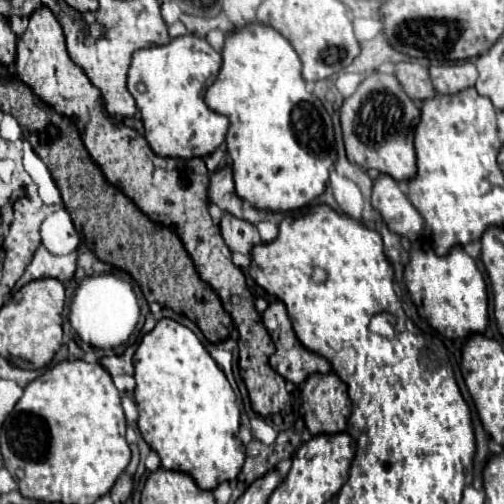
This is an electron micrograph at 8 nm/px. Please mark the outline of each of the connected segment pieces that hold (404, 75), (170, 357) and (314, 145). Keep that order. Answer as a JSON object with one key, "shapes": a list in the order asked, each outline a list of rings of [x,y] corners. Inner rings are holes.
{"shapes":[[[[415,61],[395,63],[395,77],[405,89],[405,93],[415,101],[423,101],[435,95],[435,87],[431,85],[427,69]]],[[[161,319],[149,333],[143,335],[135,355],[135,403],[139,409],[139,431],[147,445],[157,451],[161,465],[171,471],[189,473],[201,489],[215,489],[223,481],[239,475],[245,461],[245,447],[237,437],[240,427],[240,404],[225,373],[217,367],[199,337],[185,325],[173,319]]],[[[255,23],[227,37],[221,55],[223,65],[215,83],[205,93],[205,103],[209,109],[229,119],[227,153],[231,157],[235,193],[239,193],[239,199],[249,201],[255,209],[263,211],[295,211],[309,205],[325,191],[337,153],[331,117],[323,103],[307,93],[295,49],[275,29]]]]}

